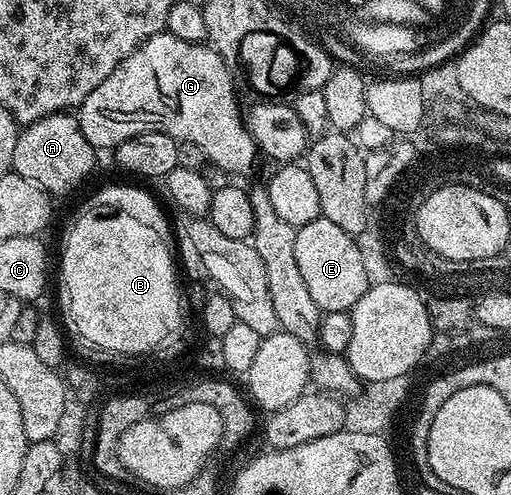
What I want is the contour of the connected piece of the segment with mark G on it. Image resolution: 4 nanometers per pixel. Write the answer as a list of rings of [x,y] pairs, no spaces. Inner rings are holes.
[[[169,33],[154,35],[88,93],[76,118],[84,137],[96,149],[113,149],[145,131],[159,131],[179,143],[200,145],[207,160],[220,170],[246,175],[254,167],[256,146],[243,108],[238,108],[234,74],[205,42],[189,43]]]

